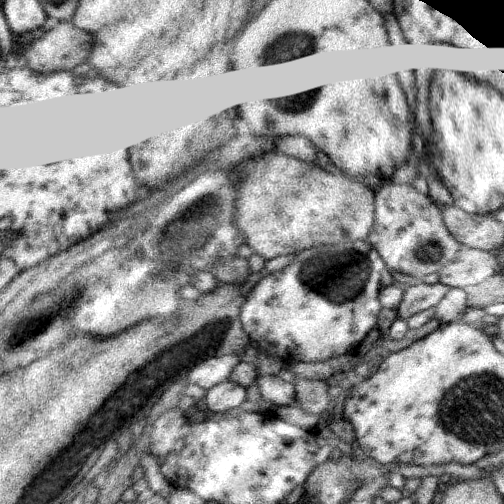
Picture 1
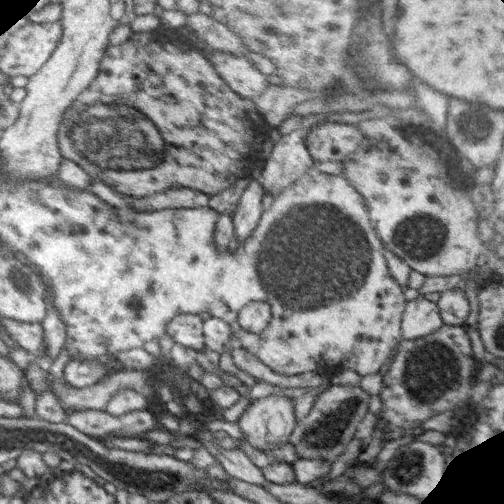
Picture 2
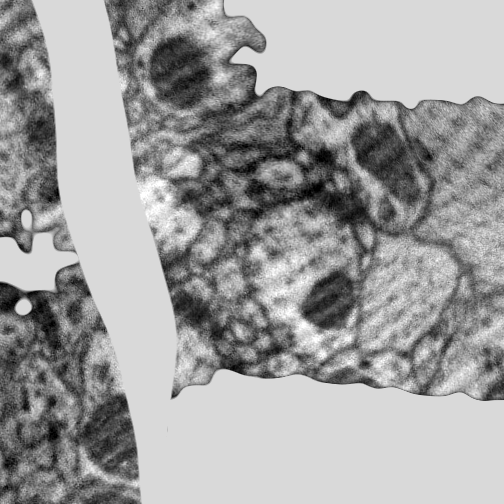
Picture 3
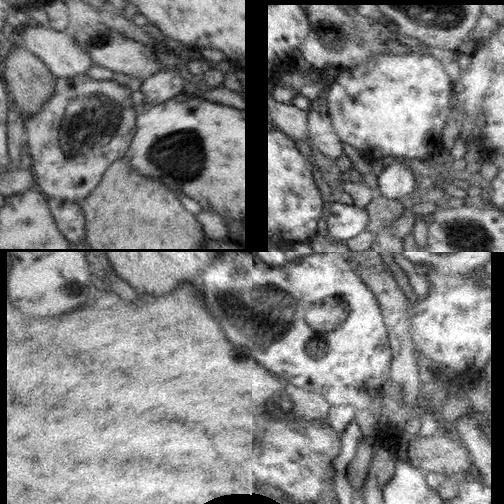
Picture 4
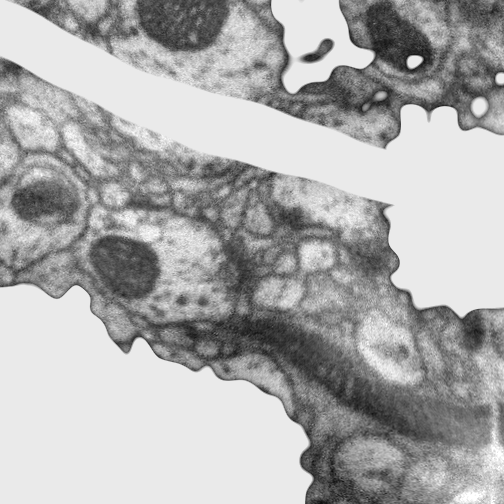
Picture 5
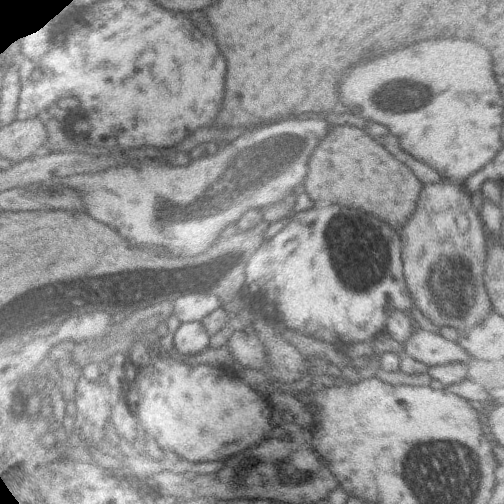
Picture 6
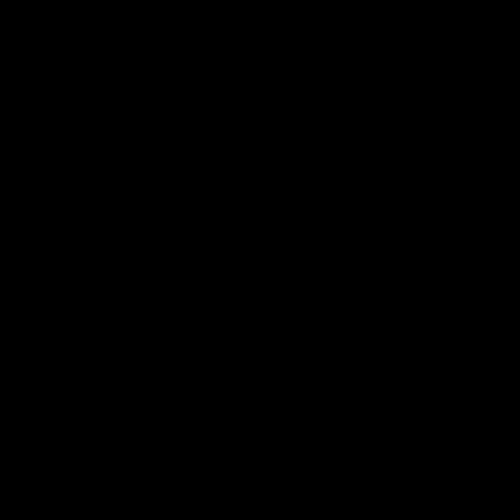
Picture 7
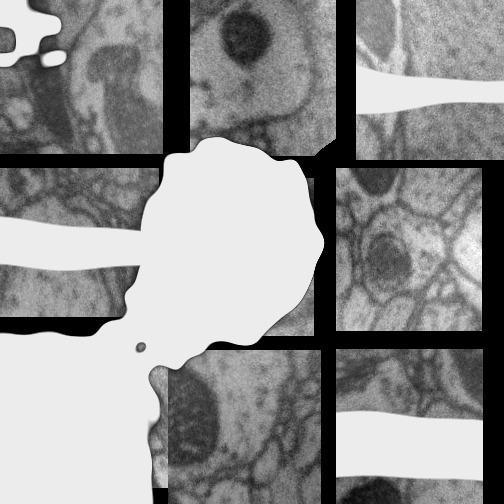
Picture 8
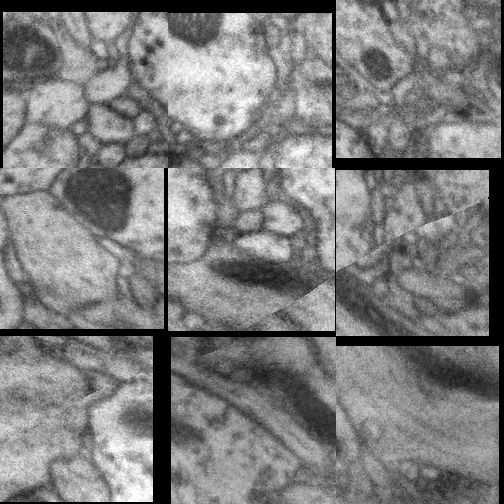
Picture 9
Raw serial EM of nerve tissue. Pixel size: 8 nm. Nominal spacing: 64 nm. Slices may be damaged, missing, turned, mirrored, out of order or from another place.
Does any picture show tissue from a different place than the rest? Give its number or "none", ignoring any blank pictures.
2

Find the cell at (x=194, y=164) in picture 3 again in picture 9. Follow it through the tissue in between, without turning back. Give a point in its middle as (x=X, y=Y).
(x=281, y=219)

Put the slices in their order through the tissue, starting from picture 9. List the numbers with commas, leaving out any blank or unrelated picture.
9, 1, 6, 8, 5, 4, 3

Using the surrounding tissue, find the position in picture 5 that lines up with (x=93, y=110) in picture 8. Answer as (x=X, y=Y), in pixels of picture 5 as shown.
(x=229, y=374)

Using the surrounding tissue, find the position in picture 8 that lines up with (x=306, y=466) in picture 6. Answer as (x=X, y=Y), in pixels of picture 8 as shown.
(x=28, y=183)

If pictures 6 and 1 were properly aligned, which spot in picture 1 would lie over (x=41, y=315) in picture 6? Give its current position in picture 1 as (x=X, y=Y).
(x=52, y=496)

